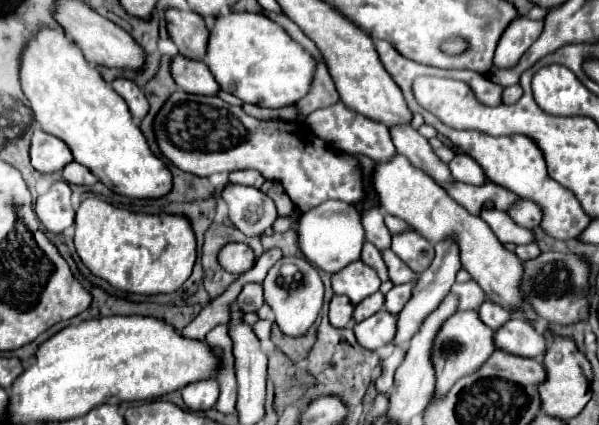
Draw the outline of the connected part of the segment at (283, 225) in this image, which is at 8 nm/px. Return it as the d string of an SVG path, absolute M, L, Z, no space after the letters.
M295 206L294 213L290 217L279 216L272 226L274 232L283 233L289 229L292 229L296 224L299 213L300 213L300 210L298 210L298 207Z

